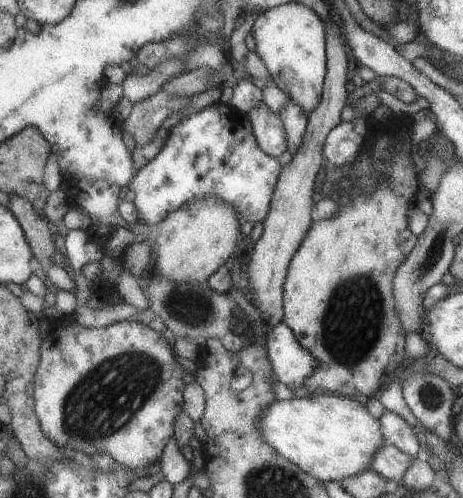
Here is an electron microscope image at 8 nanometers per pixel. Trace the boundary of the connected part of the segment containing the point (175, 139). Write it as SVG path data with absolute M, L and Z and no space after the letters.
M220 103L208 105L200 112L178 121L170 130L164 148L146 166L136 171L127 184L138 220L148 226L162 222L183 204L200 197L217 197L237 212L241 224L258 224L268 216L271 200L283 167L276 157L266 154L255 139L251 122L234 110L235 118L220 110Z

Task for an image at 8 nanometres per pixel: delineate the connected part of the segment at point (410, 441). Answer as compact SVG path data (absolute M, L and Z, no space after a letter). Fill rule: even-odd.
M385 410L379 421L385 442L403 450L408 456L414 457L423 454L415 430L399 414Z

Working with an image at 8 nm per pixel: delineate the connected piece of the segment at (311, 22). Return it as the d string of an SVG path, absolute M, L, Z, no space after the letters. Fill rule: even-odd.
M296 1L268 9L256 18L251 28L256 42L255 51L267 66L273 84L298 103L306 116L322 100L327 73L326 27L313 9Z

